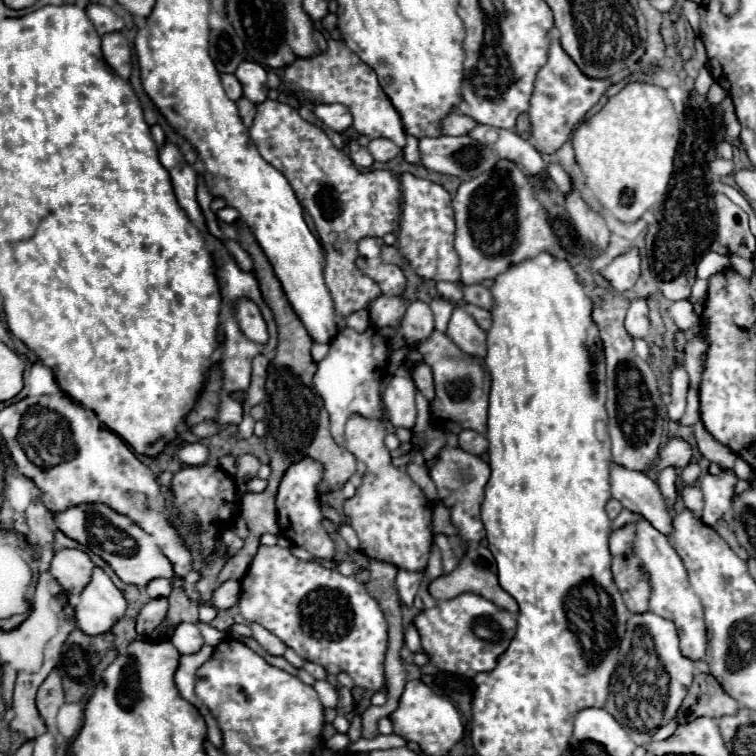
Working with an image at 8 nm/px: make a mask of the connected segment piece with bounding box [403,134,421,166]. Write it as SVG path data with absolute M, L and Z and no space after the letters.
M407 134L407 138L409 138L409 154L407 154L407 150L403 150L403 152L405 152L405 158L409 158L409 164L421 166L419 150L417 150L417 138L415 138L415 136L409 136L409 134Z

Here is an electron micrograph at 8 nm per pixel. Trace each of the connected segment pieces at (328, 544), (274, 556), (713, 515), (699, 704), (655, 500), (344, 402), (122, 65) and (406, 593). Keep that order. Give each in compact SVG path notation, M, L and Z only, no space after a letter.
M301 458L293 462L289 470L285 470L277 488L277 498L275 498L277 520L279 520L281 534L293 540L295 546L303 546L317 558L331 560L335 556L335 544L321 524L325 518L321 512L321 500L319 500L319 490L317 490L317 484L321 482L321 474L323 474L321 462L313 462L313 458Z
M259 546L245 578L241 580L241 614L247 622L257 622L275 634L285 646L293 648L303 660L321 664L329 674L347 672L355 686L377 692L385 686L385 650L387 650L387 622L377 606L377 600L367 592L357 576L343 576L317 562L303 562L281 546Z
M723 470L719 476L705 474L701 478L699 486L701 486L703 496L705 496L701 520L707 526L715 526L721 520L721 516L731 508L735 482L737 482L737 476L731 470Z
M697 674L679 708L677 720L689 722L701 716L721 718L727 714L735 714L737 710L739 710L737 700L725 694L721 684L711 674Z
M611 464L611 494L627 510L639 514L661 534L669 536L673 532L669 504L657 490L657 482L651 476Z
M373 326L365 332L343 328L331 342L329 356L317 364L313 384L331 416L331 436L339 446L345 442L345 422L353 414L361 414L363 418L383 418L381 378L387 372L387 364L387 340Z
M123 32L103 36L103 58L121 78L131 76L131 48Z
M399 570L397 572L397 590L399 590L399 596L401 600L411 606L413 604L413 598L419 590L419 584L423 580L423 570L419 572L411 572L411 570Z

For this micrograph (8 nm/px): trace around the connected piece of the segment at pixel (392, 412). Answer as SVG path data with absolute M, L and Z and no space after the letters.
M395 374L383 392L385 414L395 428L413 428L417 418L415 384L405 374Z

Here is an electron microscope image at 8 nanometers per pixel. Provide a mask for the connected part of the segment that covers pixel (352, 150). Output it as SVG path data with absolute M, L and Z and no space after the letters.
M349 140L349 156L361 168L369 168L373 164L373 156L369 154L369 150L365 146L357 144L357 140Z

